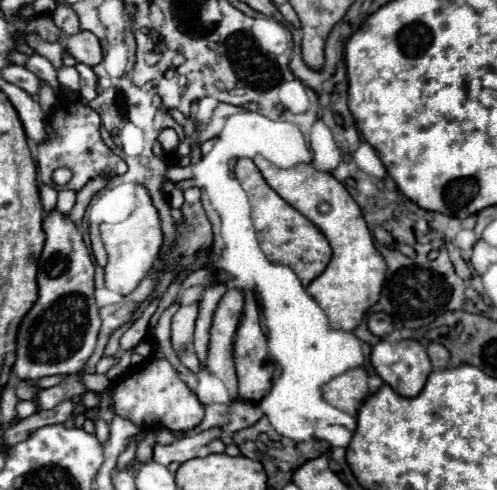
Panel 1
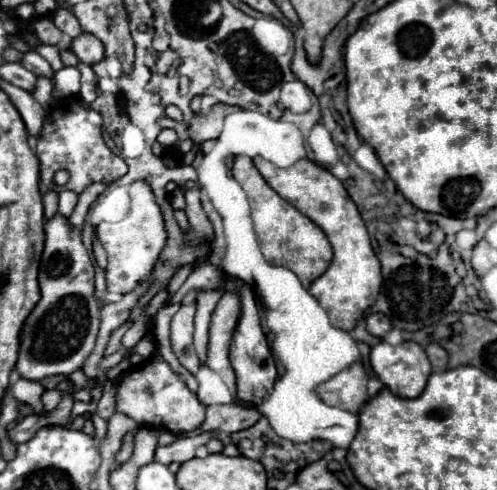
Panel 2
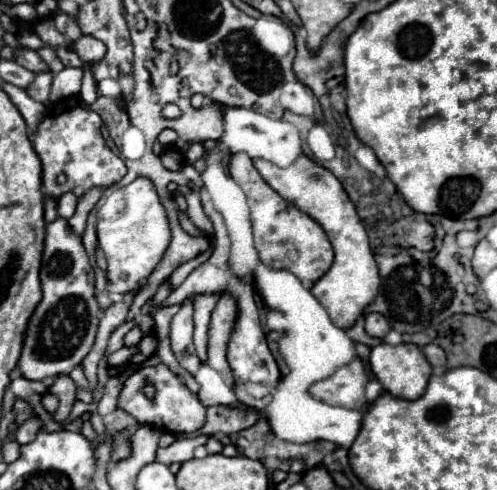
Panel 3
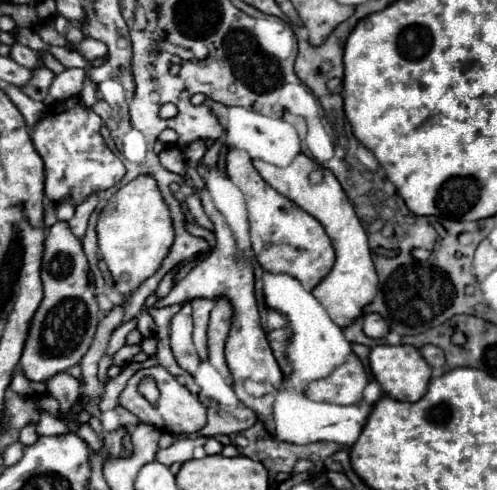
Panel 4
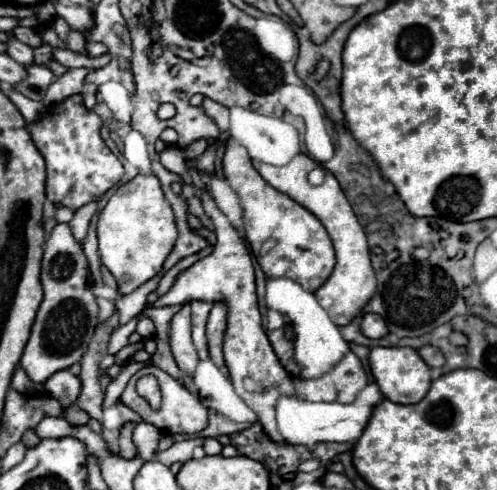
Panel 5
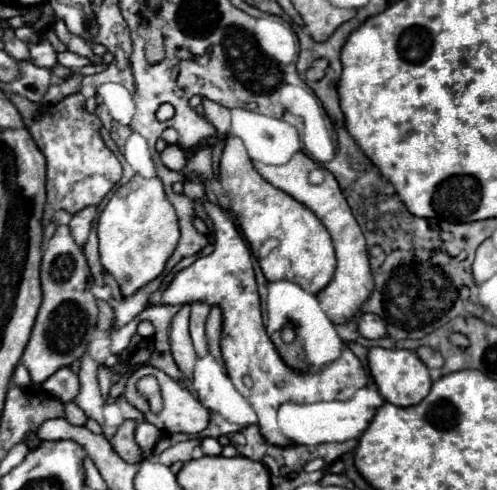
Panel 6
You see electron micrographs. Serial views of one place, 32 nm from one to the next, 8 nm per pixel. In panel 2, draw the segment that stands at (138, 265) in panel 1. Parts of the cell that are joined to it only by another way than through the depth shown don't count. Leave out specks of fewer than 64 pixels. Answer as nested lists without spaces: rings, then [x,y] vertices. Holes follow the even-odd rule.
[[[134,182],[130,196],[132,196],[132,210],[124,220],[120,220],[116,224],[102,222],[98,226],[98,238],[102,240],[104,250],[108,254],[106,288],[110,292],[118,292],[118,294],[132,292],[142,280],[146,280],[152,274],[152,268],[154,268],[156,260],[160,258],[160,252],[166,244],[162,212],[156,204],[148,184]]]

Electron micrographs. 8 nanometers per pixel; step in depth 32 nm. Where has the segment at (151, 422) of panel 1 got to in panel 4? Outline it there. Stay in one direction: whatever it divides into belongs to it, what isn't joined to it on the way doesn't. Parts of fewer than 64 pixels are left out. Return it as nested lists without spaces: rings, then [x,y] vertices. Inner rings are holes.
[[[152,366],[152,368],[142,368],[138,370],[126,384],[126,388],[122,390],[118,404],[122,408],[126,408],[128,412],[132,412],[134,416],[138,416],[140,422],[150,424],[162,432],[170,432],[170,434],[192,434],[198,432],[206,426],[206,408],[202,406],[202,402],[198,400],[198,396],[194,396],[186,386],[182,386],[166,368],[162,366]],[[142,378],[154,378],[158,390],[160,390],[160,398],[158,402],[152,406],[140,392],[138,392],[138,384]]]

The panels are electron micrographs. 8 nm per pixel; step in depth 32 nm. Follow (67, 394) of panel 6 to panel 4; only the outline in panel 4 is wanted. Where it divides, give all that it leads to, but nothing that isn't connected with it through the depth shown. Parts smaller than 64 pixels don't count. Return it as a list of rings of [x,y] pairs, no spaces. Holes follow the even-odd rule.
[[[60,372],[47,382],[47,391],[50,394],[60,395],[60,414],[58,418],[66,418],[66,414],[72,410],[72,404],[80,396],[80,384],[74,380],[68,372]]]

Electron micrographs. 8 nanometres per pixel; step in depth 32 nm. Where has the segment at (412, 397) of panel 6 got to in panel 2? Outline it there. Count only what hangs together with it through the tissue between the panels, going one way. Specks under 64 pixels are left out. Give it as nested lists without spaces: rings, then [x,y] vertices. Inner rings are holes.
[[[380,342],[372,348],[370,364],[382,384],[402,398],[420,396],[432,374],[430,360],[418,342],[400,342],[398,346]]]

